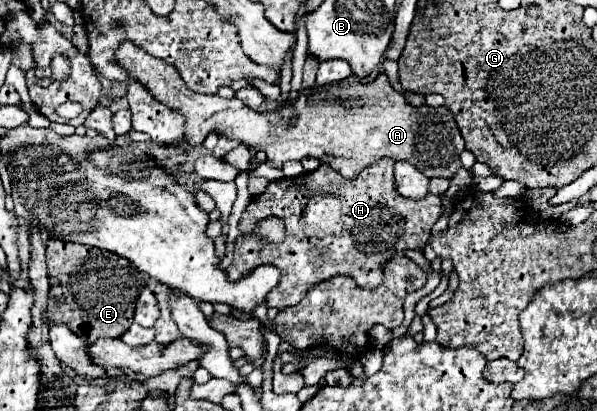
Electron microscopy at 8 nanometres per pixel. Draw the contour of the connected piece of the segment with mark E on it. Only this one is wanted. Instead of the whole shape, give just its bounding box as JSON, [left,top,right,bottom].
[46,240,150,342]

